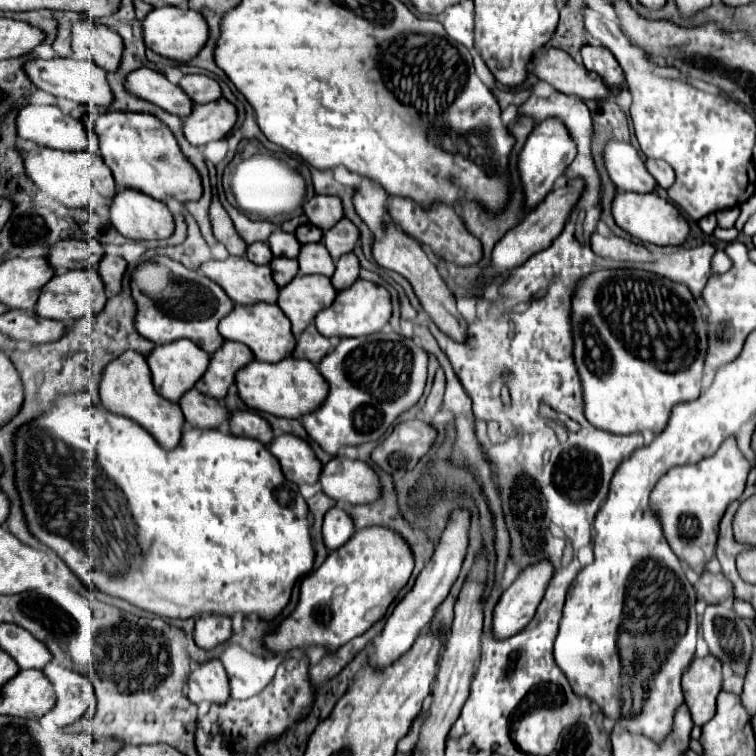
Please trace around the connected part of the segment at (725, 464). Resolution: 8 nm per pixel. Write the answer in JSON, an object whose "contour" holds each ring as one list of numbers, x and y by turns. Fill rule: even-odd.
{"contour":[[725,440,715,456,703,458,699,464,669,470,651,492,651,510,659,516,665,540,671,544,671,550,679,560,687,562,697,574,701,574,705,564,713,558,719,522,727,506,743,494,749,470,751,464,739,452,735,440]]}

